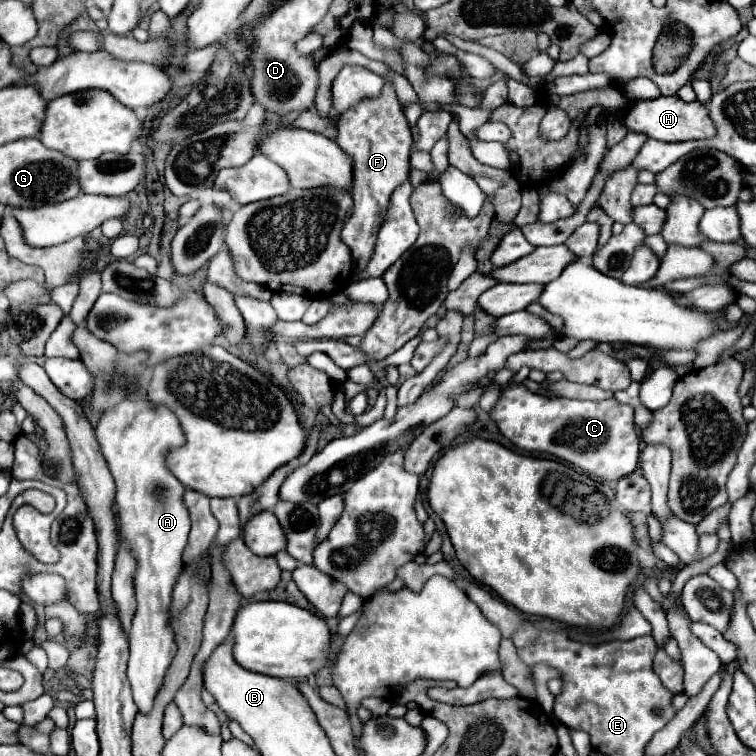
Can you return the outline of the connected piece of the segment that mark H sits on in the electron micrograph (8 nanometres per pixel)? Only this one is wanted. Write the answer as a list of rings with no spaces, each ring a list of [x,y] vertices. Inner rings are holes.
[[[659,97],[653,101],[635,101],[633,107],[627,111],[623,125],[629,131],[645,133],[647,137],[653,137],[657,141],[677,143],[677,141],[695,141],[695,139],[711,139],[713,133],[717,133],[715,123],[709,117],[709,111],[705,105],[693,101],[685,103],[679,97]]]

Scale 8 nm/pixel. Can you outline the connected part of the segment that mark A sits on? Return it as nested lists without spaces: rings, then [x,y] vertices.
[[[147,399],[115,405],[101,417],[95,435],[117,485],[119,531],[125,547],[129,547],[129,553],[137,563],[133,575],[137,613],[129,631],[131,655],[127,663],[127,679],[137,709],[149,713],[165,671],[177,651],[173,625],[169,623],[169,599],[173,595],[173,583],[177,583],[177,577],[183,571],[183,549],[191,527],[189,511],[183,503],[185,487],[165,467],[163,451],[183,445],[185,437],[177,417],[167,407],[151,407]]]

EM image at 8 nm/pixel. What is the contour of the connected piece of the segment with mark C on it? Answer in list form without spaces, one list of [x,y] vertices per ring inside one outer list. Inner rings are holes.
[[[515,385],[497,401],[491,419],[519,449],[549,453],[599,479],[617,481],[635,471],[639,461],[639,433],[633,423],[633,407],[615,399],[577,401],[567,397],[543,397]]]

